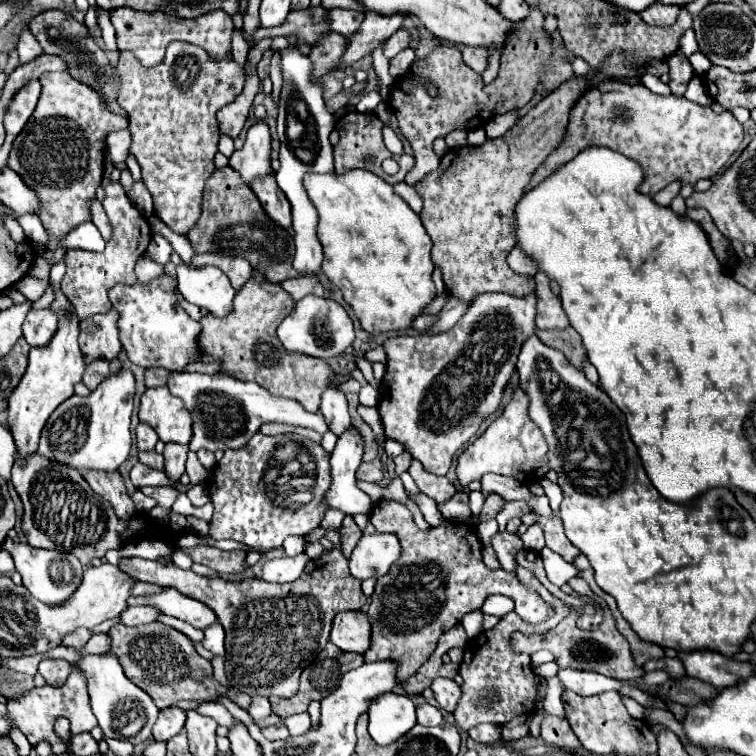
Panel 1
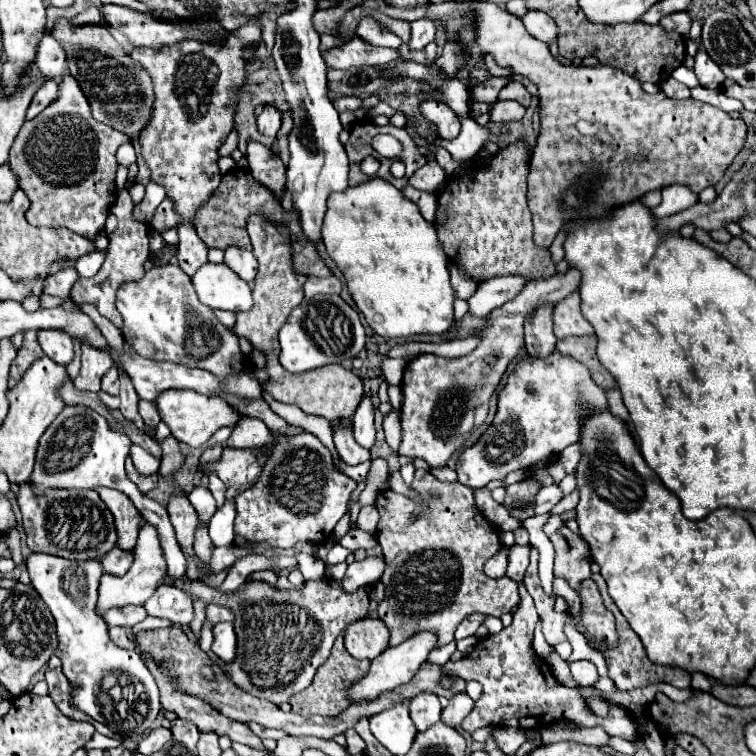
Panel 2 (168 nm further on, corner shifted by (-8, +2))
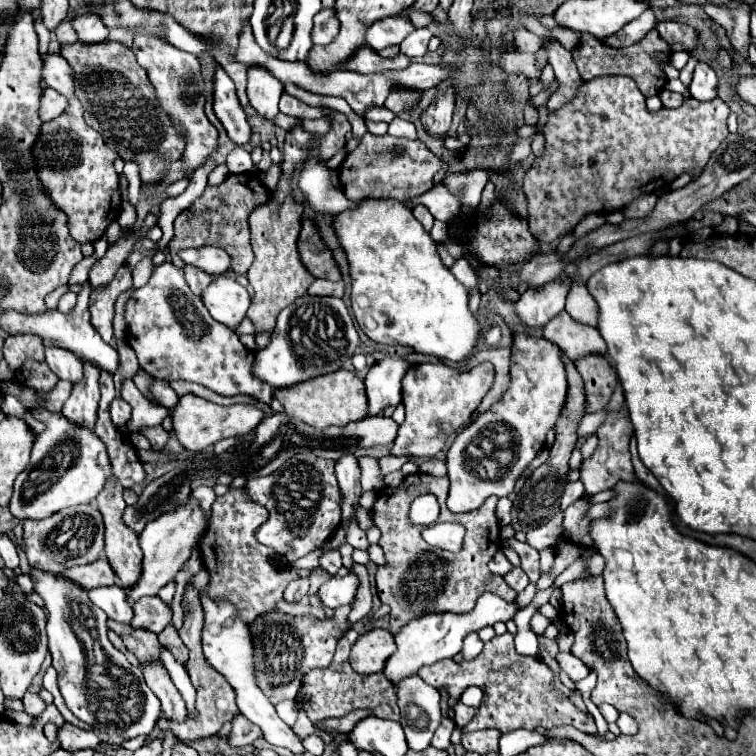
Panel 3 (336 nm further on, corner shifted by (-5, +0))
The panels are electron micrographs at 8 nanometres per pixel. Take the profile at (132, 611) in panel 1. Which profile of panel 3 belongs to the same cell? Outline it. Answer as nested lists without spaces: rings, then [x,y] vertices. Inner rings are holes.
[[[111,585],[111,587],[97,587],[89,591],[89,599],[93,605],[103,609],[109,619],[119,621],[119,623],[129,623],[133,619],[133,609],[127,603],[127,595],[121,587]]]

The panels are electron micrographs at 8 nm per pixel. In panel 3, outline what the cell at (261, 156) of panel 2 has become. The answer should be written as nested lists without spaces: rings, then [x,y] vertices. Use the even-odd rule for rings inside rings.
[[[217,67],[213,75],[213,111],[233,143],[245,145],[251,139],[251,127],[245,119],[243,107],[239,105],[235,85],[223,67]]]

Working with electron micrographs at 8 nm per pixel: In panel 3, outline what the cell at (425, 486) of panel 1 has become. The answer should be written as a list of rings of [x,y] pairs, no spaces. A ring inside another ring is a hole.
[[[425,473],[407,475],[399,487],[383,487],[373,505],[373,521],[381,529],[381,541],[387,567],[379,567],[377,571],[377,595],[383,603],[391,607],[391,633],[417,619],[429,611],[451,611],[451,613],[469,613],[479,595],[485,591],[493,591],[503,599],[515,599],[517,593],[505,583],[503,577],[493,575],[487,567],[495,551],[499,549],[501,525],[495,517],[497,497],[489,497],[477,511],[473,513],[451,513],[445,505],[449,481],[447,477],[433,477]],[[431,493],[437,497],[441,505],[439,521],[453,521],[465,527],[465,543],[459,553],[449,553],[443,549],[435,549],[421,539],[421,525],[409,523],[409,505],[415,497]]]

